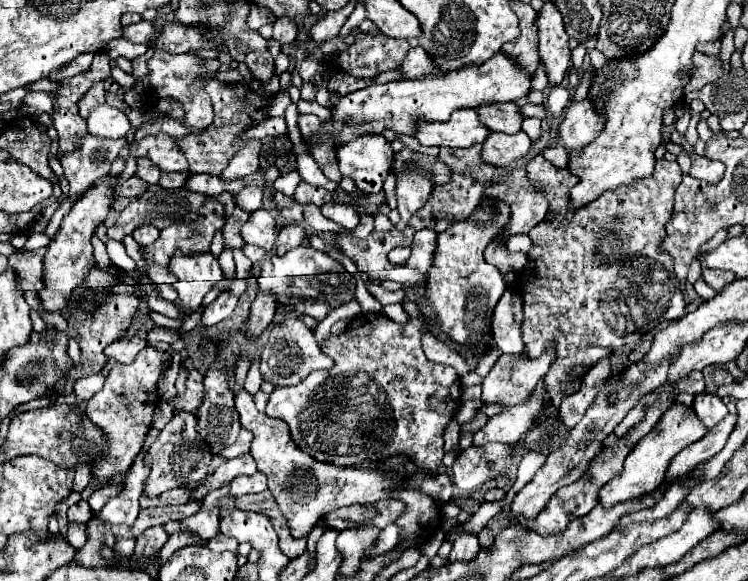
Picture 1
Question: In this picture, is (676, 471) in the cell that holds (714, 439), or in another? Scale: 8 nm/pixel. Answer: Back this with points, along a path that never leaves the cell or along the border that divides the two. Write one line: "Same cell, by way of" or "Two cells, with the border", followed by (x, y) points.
Same cell, by way of (694, 454)

